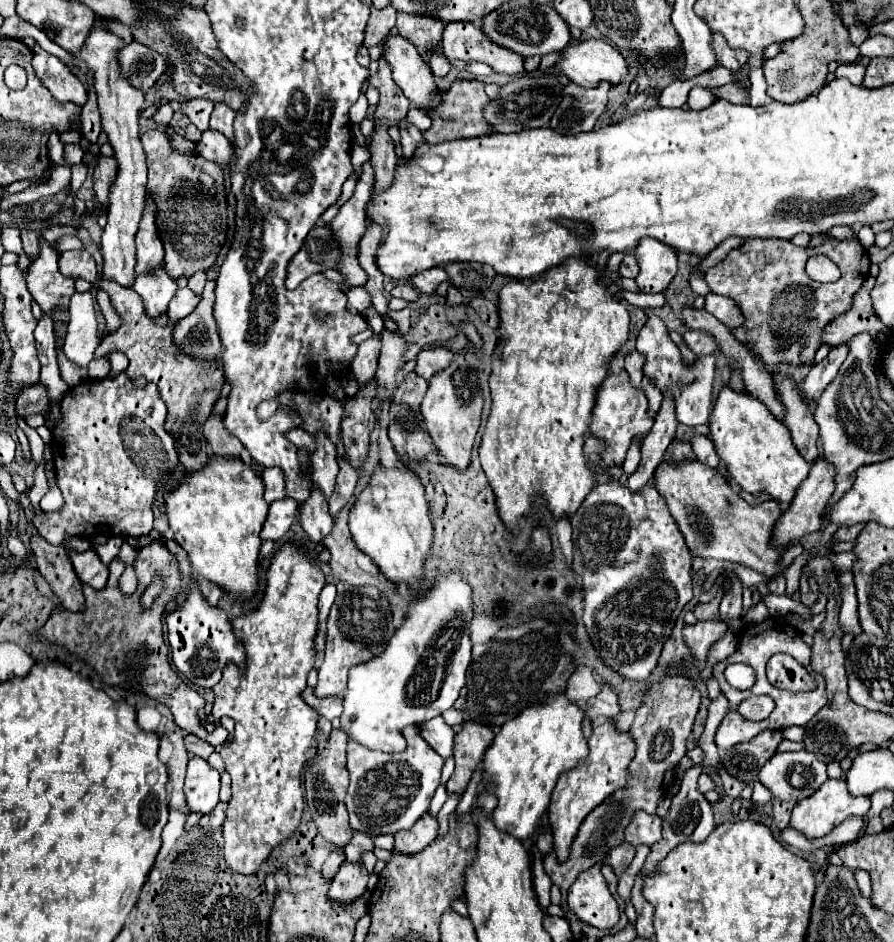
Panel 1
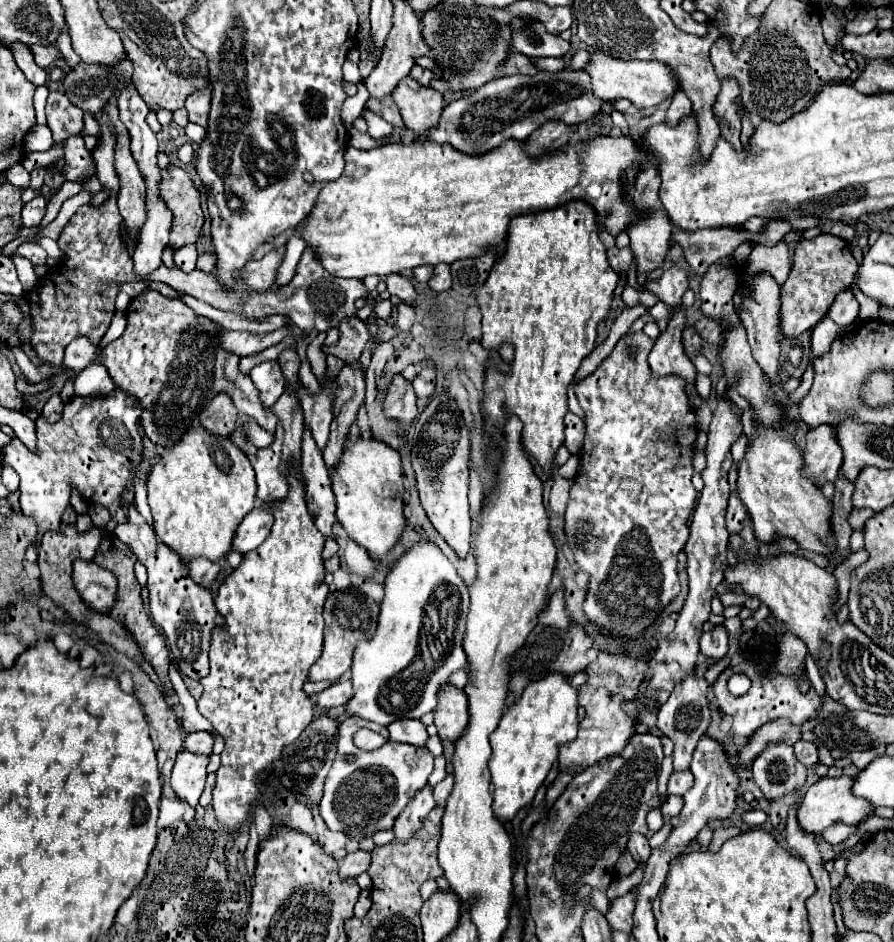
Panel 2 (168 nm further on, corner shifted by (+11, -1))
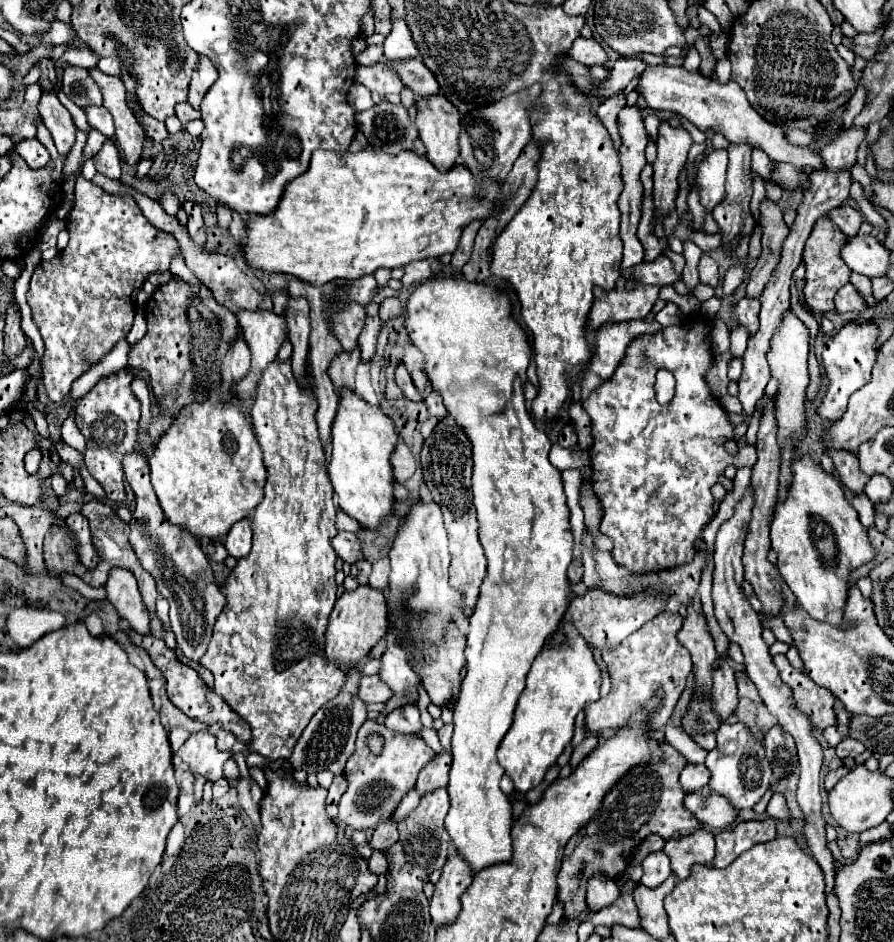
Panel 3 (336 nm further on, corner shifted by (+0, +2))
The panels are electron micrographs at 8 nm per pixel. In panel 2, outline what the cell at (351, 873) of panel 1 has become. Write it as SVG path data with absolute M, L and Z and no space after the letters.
M358 849L356 853L348 853L340 861L340 877L358 877L368 869L370 863L372 863L372 855L368 851Z

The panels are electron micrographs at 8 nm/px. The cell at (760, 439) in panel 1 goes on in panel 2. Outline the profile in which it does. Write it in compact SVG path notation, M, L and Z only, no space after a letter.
M756 429L756 435L746 451L744 461L738 463L738 495L742 503L746 505L752 523L754 523L754 533L760 543L774 543L780 537L788 537L798 543L800 551L812 551L818 555L832 555L836 551L836 539L832 535L832 501L822 495L822 489L814 485L808 477L802 475L804 459L802 451L792 443L790 439L776 431L776 429Z

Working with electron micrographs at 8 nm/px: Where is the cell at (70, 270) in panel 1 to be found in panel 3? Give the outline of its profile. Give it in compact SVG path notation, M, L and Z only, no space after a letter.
M183 280L159 286L145 302L147 334L131 344L127 368L145 370L155 400L163 414L175 418L187 404L205 402L221 384L221 362L241 336L235 314L219 304L203 286L189 286Z

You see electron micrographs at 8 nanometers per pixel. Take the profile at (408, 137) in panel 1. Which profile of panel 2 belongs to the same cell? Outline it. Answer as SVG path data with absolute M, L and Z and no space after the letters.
M388 95L388 97L384 97L384 101L372 101L372 99L368 99L368 101L366 101L366 109L372 109L374 113L382 115L382 117L384 117L390 125L394 125L394 127L406 129L406 127L404 127L404 123L402 123L400 111L398 111L398 107L396 107L396 103L392 101L392 97L390 97L390 95Z

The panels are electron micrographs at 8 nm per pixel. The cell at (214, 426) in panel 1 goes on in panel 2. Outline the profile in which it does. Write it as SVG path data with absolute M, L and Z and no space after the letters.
M218 393L200 413L200 423L216 435L228 437L236 429L238 411L232 405L232 397L228 393Z

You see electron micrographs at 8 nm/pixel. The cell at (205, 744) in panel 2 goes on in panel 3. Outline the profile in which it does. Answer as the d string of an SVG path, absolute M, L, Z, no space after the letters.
M217 730L215 732L215 738L217 738L217 750L221 752L231 752L231 746L235 742L235 736L231 732L225 732L225 730Z

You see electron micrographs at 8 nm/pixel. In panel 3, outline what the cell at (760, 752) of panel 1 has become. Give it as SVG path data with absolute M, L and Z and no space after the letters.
M783 654L773 656L773 664L779 670L781 680L791 688L795 708L801 714L809 716L813 730L825 730L827 726L833 726L835 724L833 694L827 688L815 684L805 672L791 666L787 656L783 656Z

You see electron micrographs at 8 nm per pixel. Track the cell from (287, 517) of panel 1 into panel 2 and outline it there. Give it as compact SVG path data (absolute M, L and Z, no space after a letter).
M254 509L252 513L248 513L248 517L244 517L244 521L236 529L236 537L232 541L232 551L248 553L248 551L256 549L268 537L272 521L274 521L274 517L268 509Z

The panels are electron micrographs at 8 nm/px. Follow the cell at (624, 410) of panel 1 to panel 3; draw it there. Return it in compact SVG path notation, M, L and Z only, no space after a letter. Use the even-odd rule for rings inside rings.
M699 316L683 326L669 326L659 334L641 334L639 338L633 338L613 376L595 388L583 402L585 412L591 416L591 486L603 506L601 532L613 540L611 556L615 564L633 576L657 574L669 570L669 566L691 562L695 556L695 542L715 514L715 500L709 488L717 482L717 476L723 474L725 466L733 464L743 468L753 466L757 460L755 446L747 446L745 440L737 440L737 456L731 456L723 448L723 442L735 436L725 410L705 384L705 372L713 360L709 332L709 322L705 316ZM659 368L671 370L677 380L675 396L667 406L659 404L655 396L655 374Z

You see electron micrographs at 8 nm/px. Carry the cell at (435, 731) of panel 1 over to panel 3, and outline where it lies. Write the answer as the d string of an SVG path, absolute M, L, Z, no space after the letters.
M403 706L403 710L395 710L395 714L387 716L385 726L401 734L419 734L423 730L417 706Z

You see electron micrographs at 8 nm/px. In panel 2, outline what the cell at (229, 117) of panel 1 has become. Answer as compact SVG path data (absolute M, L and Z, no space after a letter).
M200 89L192 95L188 95L188 101L184 103L188 111L188 121L206 127L208 125L208 111L210 111L210 89Z

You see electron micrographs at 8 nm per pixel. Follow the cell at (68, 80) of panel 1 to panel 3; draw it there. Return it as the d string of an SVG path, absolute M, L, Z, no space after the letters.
M87 106L85 108L85 116L87 116L87 122L89 122L91 128L99 130L107 138L113 138L113 134L115 134L113 118L111 118L111 114L103 106Z

